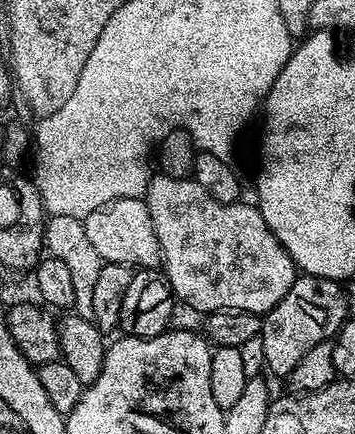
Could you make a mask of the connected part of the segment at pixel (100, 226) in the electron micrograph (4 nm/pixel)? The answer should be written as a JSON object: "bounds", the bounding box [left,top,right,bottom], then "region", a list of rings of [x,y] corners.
{"bounds":[84,199,161,269],"region":[[[117,199],[108,205],[100,205],[100,209],[88,213],[84,222],[88,241],[96,248],[96,253],[100,253],[103,263],[124,263],[131,269],[154,269],[161,264],[160,241],[156,237],[152,217],[142,199]]]}

